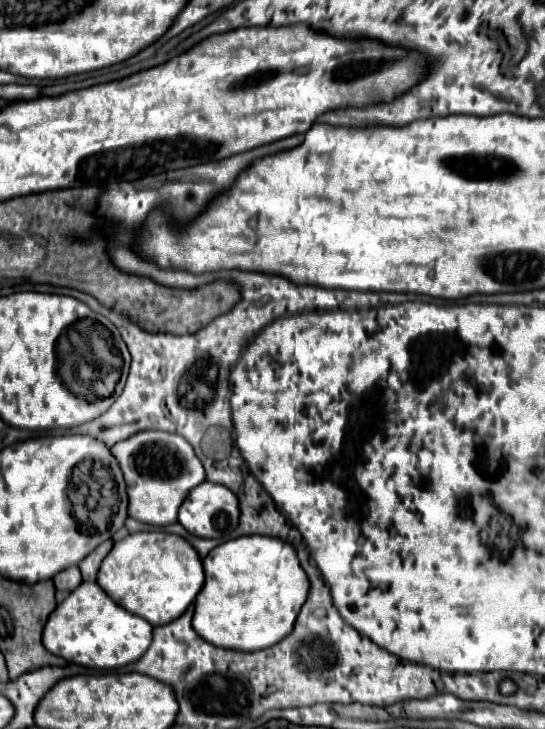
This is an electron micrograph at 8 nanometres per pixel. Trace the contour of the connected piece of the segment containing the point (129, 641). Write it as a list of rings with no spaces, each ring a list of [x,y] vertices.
[[[81,583],[49,615],[43,629],[43,645],[69,663],[91,669],[115,669],[143,657],[151,645],[151,631],[153,625],[119,607],[97,583]]]

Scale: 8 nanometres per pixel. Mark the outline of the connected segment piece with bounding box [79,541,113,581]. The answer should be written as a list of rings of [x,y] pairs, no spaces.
[[[111,541],[101,543],[95,551],[91,551],[91,555],[87,555],[87,559],[83,559],[83,561],[79,563],[83,581],[95,581],[97,571],[99,571],[99,567],[101,567],[101,561],[107,557],[107,553],[111,551],[111,547],[113,547]]]

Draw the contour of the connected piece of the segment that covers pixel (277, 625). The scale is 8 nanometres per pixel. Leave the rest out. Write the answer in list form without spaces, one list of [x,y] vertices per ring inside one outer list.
[[[265,535],[237,537],[217,545],[203,559],[203,567],[205,567],[205,585],[195,599],[195,613],[193,613],[193,629],[201,639],[223,649],[257,651],[279,643],[283,637],[291,633],[297,613],[307,597],[309,579],[299,565],[295,549],[289,543]]]

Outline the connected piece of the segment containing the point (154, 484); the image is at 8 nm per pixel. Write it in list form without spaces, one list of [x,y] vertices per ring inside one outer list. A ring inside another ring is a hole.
[[[139,431],[111,447],[117,459],[129,497],[129,517],[147,525],[171,525],[177,521],[177,511],[189,491],[205,481],[205,471],[193,447],[181,437],[165,431]]]

